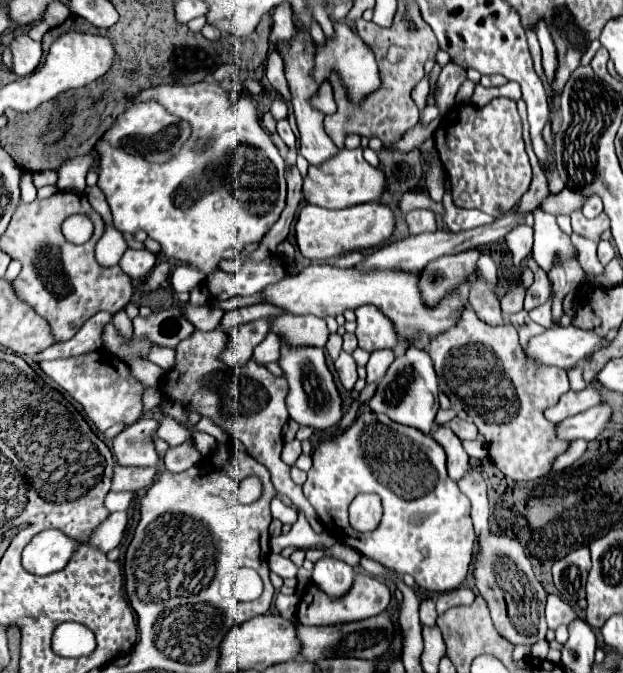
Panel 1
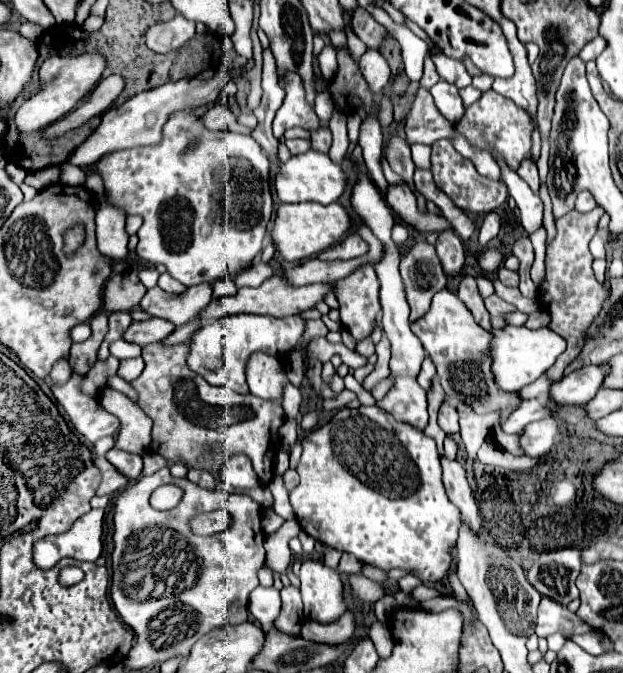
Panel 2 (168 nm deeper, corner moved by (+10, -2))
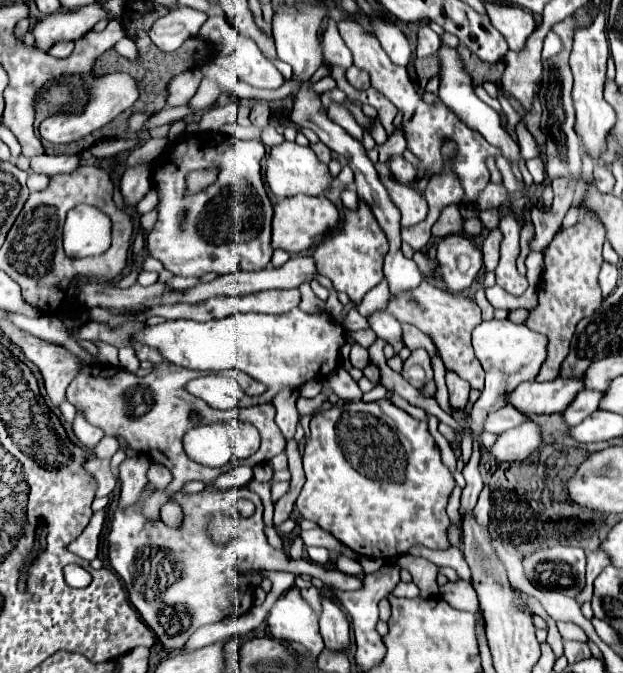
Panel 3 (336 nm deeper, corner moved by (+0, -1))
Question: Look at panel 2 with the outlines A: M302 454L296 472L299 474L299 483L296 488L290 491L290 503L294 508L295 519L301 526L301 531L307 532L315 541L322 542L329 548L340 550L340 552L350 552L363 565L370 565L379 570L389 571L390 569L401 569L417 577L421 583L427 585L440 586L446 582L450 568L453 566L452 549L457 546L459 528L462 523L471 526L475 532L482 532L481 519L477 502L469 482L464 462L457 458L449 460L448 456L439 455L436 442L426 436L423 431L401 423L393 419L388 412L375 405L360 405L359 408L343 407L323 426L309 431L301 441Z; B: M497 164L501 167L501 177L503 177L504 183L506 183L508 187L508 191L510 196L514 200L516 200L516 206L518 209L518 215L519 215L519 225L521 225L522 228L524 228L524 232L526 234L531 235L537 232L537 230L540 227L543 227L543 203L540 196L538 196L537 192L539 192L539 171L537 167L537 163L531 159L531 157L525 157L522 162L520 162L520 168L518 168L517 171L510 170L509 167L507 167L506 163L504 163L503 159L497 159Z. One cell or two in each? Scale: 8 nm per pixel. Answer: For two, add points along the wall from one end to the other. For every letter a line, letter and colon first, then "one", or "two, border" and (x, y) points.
A: two, border (440, 455), (439, 461), (445, 492), (447, 497), (457, 507), (460, 519), (463, 522)
B: two, border (517, 171), (516, 173), (536, 193)

